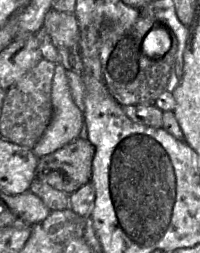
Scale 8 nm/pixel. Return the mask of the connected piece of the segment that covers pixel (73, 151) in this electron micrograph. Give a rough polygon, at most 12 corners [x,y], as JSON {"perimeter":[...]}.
{"perimeter":[[76,139],[38,159],[36,179],[71,194],[91,180],[95,148]]}

